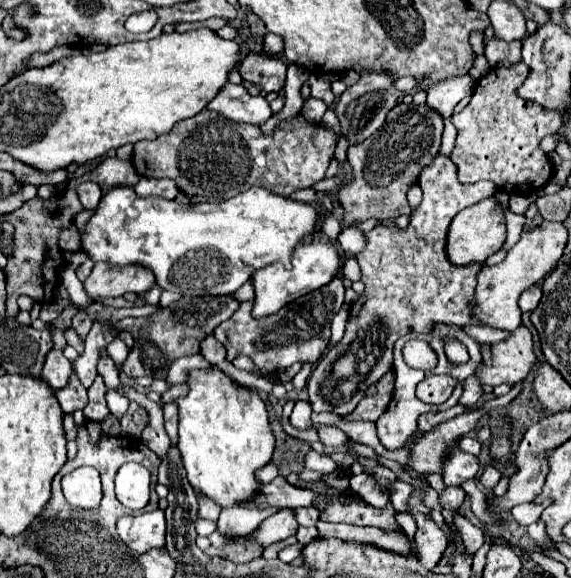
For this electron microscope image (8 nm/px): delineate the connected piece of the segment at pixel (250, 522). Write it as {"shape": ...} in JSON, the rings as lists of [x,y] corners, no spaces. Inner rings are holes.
{"shape":[[[222,507],[218,517],[218,531],[224,537],[238,537],[254,531],[266,517],[280,509],[246,509],[246,507]]]}

